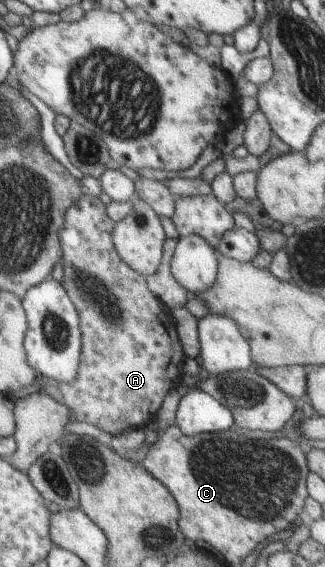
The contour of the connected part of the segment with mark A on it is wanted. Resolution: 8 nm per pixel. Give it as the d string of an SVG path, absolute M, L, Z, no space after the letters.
M84 192L77 203L65 211L63 226L59 229L64 255L62 283L78 312L80 339L83 341L81 361L78 377L73 382L57 382L37 375L34 389L63 403L71 411L71 422L85 422L112 436L119 436L131 428L143 429L156 418L164 397L183 376L185 356L171 312L149 291L146 277L123 263L117 254L111 236L115 225L116 222L107 215L106 205L88 192Z

